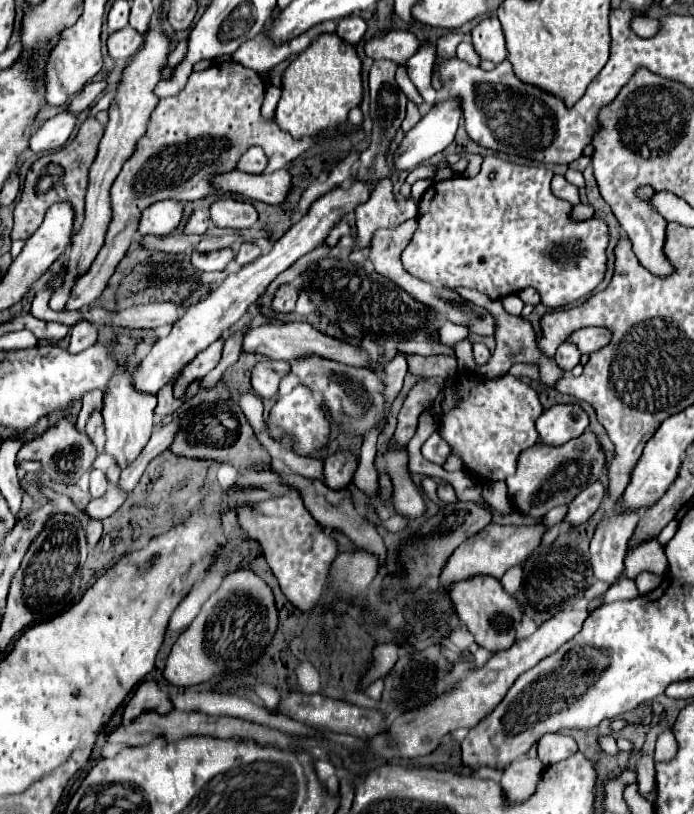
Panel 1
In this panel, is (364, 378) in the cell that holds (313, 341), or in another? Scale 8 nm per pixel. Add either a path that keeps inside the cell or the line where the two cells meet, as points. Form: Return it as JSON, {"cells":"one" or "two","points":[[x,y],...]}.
{"cells":"two","points":[[293,364],[297,361],[306,359],[307,357],[315,356],[327,358],[331,361],[342,363],[343,365],[350,365],[353,367],[367,367]]}

